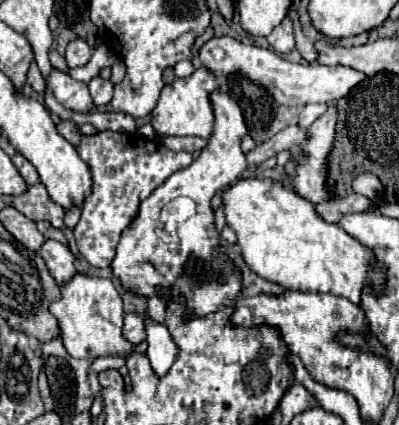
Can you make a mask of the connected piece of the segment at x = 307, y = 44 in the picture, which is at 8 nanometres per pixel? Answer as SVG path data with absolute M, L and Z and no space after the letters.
M292 6L292 10L290 10L290 18L292 18L292 22L294 22L294 34L296 34L296 50L300 52L300 56L306 60L306 62L316 62L318 60L318 52L314 50L314 44L302 34L302 30L300 30L300 22L298 22L298 14L294 12L294 6Z

